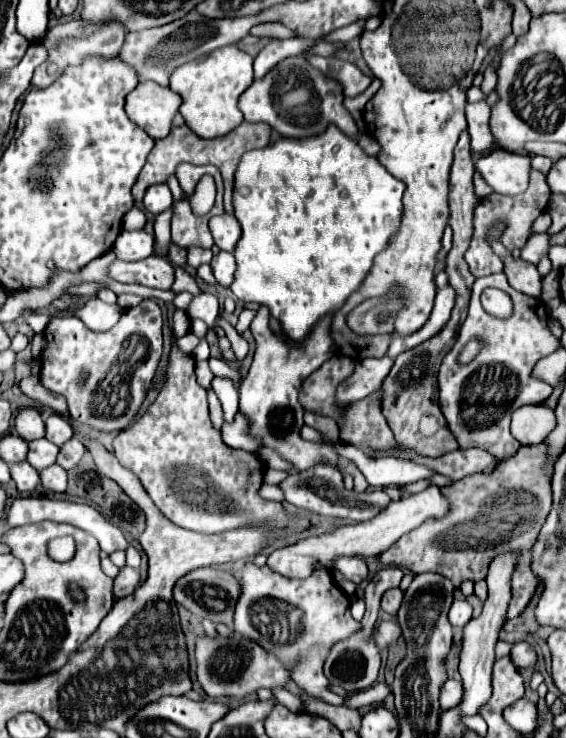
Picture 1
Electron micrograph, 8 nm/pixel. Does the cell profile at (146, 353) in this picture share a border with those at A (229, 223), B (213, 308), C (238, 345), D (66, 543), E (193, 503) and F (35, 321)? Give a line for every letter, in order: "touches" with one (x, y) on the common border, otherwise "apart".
A: apart
B: apart
C: apart
D: apart
E: touches (125, 427)
F: touches (46, 324)

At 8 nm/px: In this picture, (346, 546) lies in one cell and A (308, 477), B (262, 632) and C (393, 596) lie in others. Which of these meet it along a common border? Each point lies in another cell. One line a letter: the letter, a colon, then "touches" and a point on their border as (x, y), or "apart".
A: touches (370, 518)
B: touches (297, 577)
C: apart

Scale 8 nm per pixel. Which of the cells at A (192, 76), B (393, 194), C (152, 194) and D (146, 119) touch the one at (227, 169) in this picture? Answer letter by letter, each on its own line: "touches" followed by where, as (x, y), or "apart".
A: touches (213, 137)
B: touches (235, 173)
C: touches (150, 186)
D: touches (165, 136)

